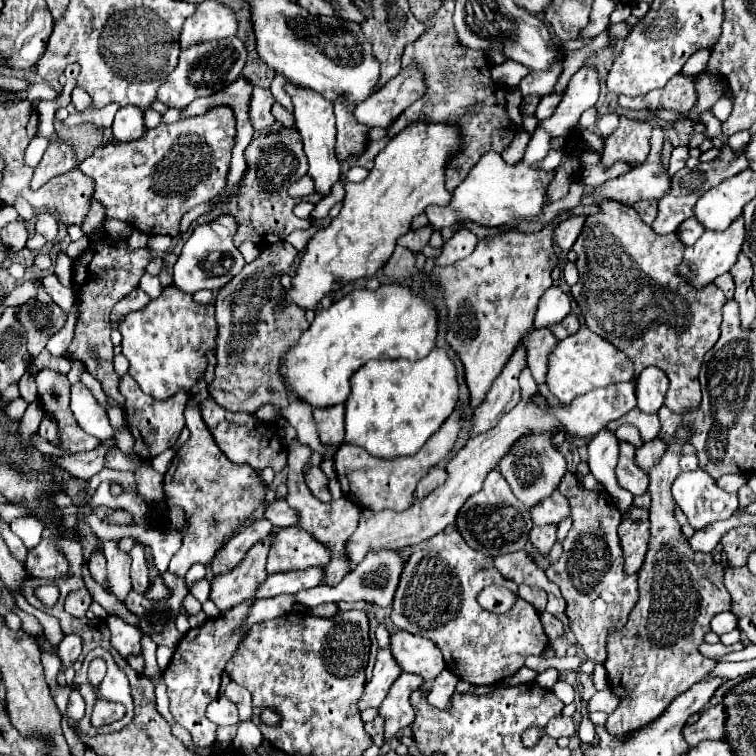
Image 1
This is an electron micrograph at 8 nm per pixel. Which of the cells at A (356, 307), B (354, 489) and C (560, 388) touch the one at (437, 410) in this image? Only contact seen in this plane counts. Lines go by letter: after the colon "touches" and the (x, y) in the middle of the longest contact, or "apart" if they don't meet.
A: touches (382, 358)
B: touches (400, 456)
C: apart

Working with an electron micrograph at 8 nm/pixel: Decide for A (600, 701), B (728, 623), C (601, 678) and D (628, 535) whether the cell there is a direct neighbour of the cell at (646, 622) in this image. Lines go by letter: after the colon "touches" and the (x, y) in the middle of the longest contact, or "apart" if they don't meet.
A: touches (617, 700)
B: touches (715, 615)
C: touches (608, 675)
D: touches (648, 541)

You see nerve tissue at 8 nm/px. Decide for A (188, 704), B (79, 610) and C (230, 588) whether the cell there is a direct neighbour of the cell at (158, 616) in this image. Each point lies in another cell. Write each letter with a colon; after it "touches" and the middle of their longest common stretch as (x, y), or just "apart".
A: touches (178, 642)
B: apart
C: apart

